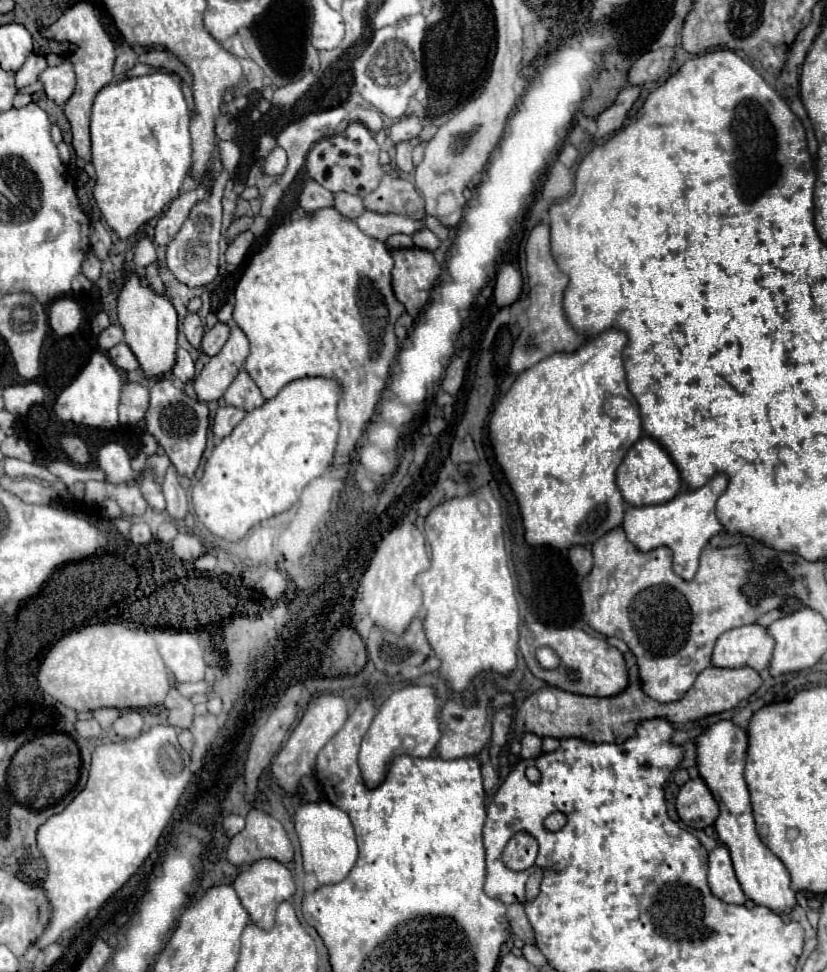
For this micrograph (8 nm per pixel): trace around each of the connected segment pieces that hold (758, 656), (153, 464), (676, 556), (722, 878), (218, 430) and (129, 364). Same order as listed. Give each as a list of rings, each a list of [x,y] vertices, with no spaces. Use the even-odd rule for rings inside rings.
[[[759,623],[741,625],[725,631],[713,651],[715,667],[753,667],[763,671],[771,663],[775,639],[767,633],[767,627]]]
[[[153,455],[153,457],[149,457],[149,461],[147,461],[147,467],[151,467],[151,469],[155,471],[155,475],[157,475],[159,481],[163,479],[165,469],[167,469],[169,465],[171,465],[171,461],[169,461],[165,455]]]
[[[725,473],[715,475],[707,481],[707,485],[683,491],[675,499],[659,505],[645,505],[645,507],[627,507],[623,529],[629,537],[629,541],[641,549],[651,551],[655,547],[667,545],[673,551],[673,571],[681,575],[685,581],[691,581],[699,567],[699,555],[701,549],[707,545],[707,541],[721,531],[721,521],[715,515],[715,503],[721,497],[721,493],[727,489],[729,479]]]
[[[717,845],[709,853],[709,887],[715,897],[725,903],[745,903],[745,893],[735,877],[731,857],[725,845]]]
[[[223,405],[217,409],[215,413],[215,421],[213,421],[213,433],[215,437],[227,437],[239,423],[241,419],[247,415],[247,411],[239,409],[239,407],[229,407],[229,405]]]
[[[127,343],[115,345],[115,347],[109,351],[109,357],[111,357],[111,361],[113,361],[117,367],[121,367],[123,371],[137,371],[137,369],[139,369],[139,361],[137,361],[137,357],[133,355],[133,351],[129,349]]]

